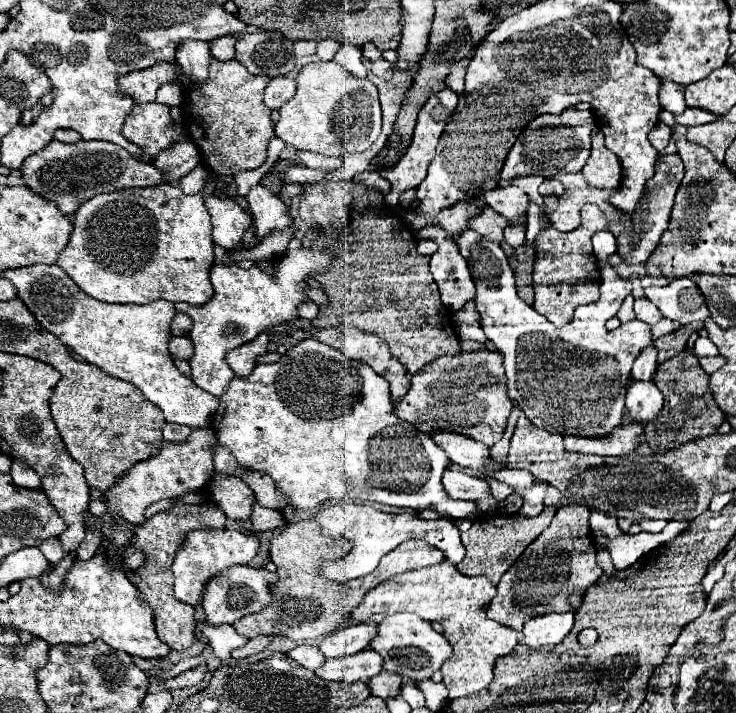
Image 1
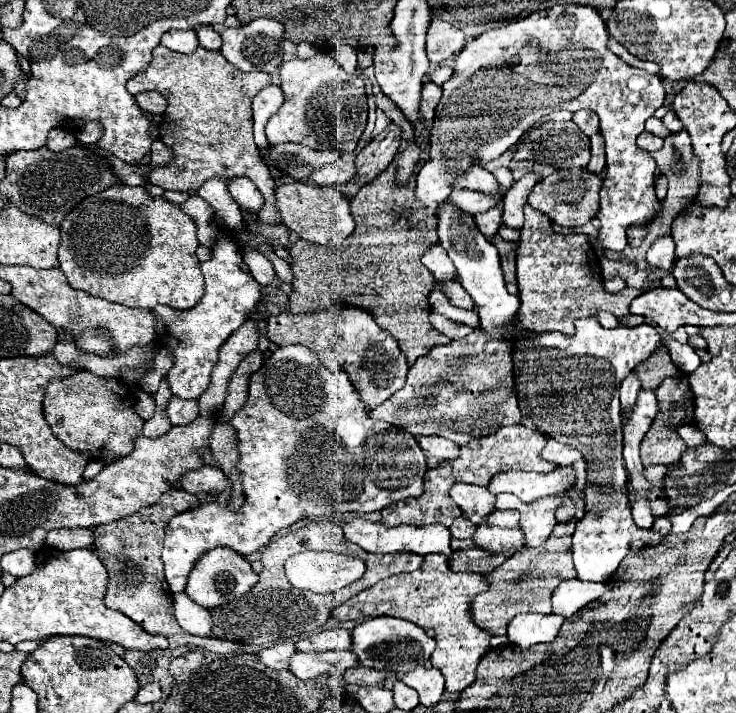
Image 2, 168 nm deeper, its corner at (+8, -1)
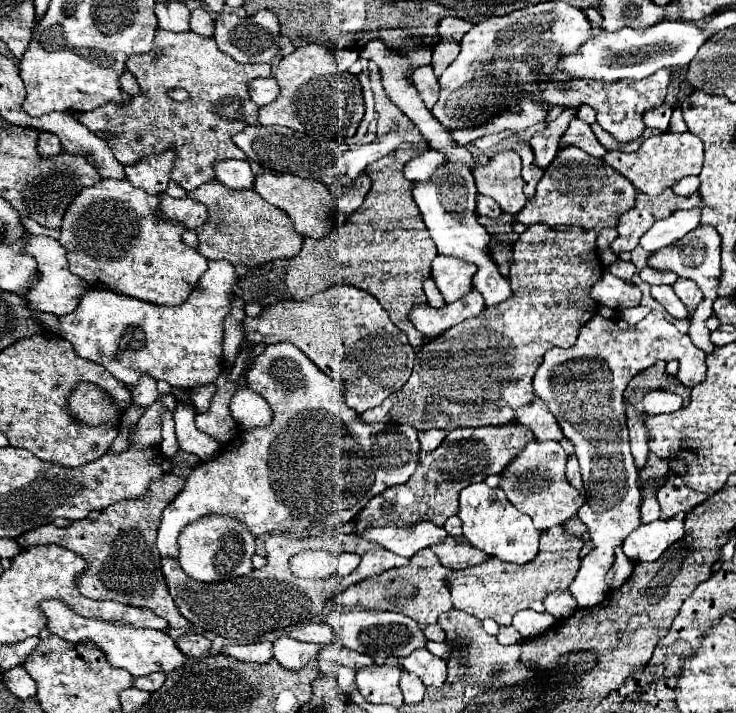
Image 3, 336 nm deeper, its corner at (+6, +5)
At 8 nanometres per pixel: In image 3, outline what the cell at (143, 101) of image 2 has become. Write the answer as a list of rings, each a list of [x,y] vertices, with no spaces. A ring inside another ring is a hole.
[[[124,71],[120,75],[120,87],[128,95],[138,95],[138,91],[140,91],[140,87],[138,87],[138,83],[136,83],[136,79],[134,79],[134,75],[130,71]]]

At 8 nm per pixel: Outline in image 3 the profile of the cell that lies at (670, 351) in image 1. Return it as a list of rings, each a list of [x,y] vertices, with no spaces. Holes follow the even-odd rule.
[[[656,363],[654,367],[648,367],[646,371],[638,373],[626,387],[624,391],[624,401],[626,403],[640,403],[642,397],[648,393],[648,391],[654,391],[654,389],[668,389],[672,393],[678,393],[682,395],[684,399],[684,405],[690,401],[690,389],[684,387],[678,379],[674,377],[668,377],[666,375],[666,363]]]

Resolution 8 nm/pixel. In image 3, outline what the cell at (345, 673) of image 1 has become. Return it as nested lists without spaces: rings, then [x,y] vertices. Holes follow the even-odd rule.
[[[278,637],[274,643],[272,643],[272,651],[274,651],[274,659],[286,667],[286,669],[300,669],[302,665],[306,665],[310,659],[314,659],[320,651],[318,645],[314,643],[300,643],[300,641],[294,641],[290,637]]]

